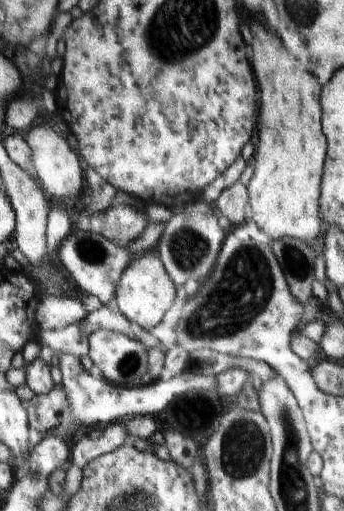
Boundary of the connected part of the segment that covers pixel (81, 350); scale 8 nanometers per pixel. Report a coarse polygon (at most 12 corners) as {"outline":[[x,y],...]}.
{"outline":[[77,324],[40,330],[39,345],[57,355],[89,355],[89,339]]}

